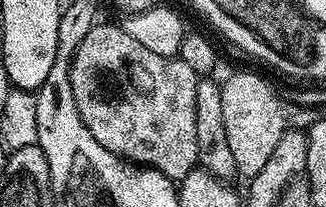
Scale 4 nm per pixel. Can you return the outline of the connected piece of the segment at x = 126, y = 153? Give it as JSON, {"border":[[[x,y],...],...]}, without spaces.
{"border":[[[98,23],[93,26],[91,31],[87,31],[86,37],[79,43],[73,61],[69,64],[69,74],[71,75],[71,91],[75,95],[75,107],[83,119],[87,131],[91,131],[91,135],[95,135],[95,139],[99,143],[103,143],[103,147],[107,147],[107,151],[111,151],[116,157],[124,157],[134,165],[147,165],[150,169],[157,169],[175,183],[182,181],[192,169],[198,168],[197,148],[195,147],[195,87],[199,80],[199,74],[191,71],[191,67],[187,67],[187,63],[183,63],[180,56],[155,55],[155,51],[147,51],[147,47],[143,47],[143,43],[139,43],[139,39],[131,39],[131,35],[127,35],[127,31],[120,24]]]}

